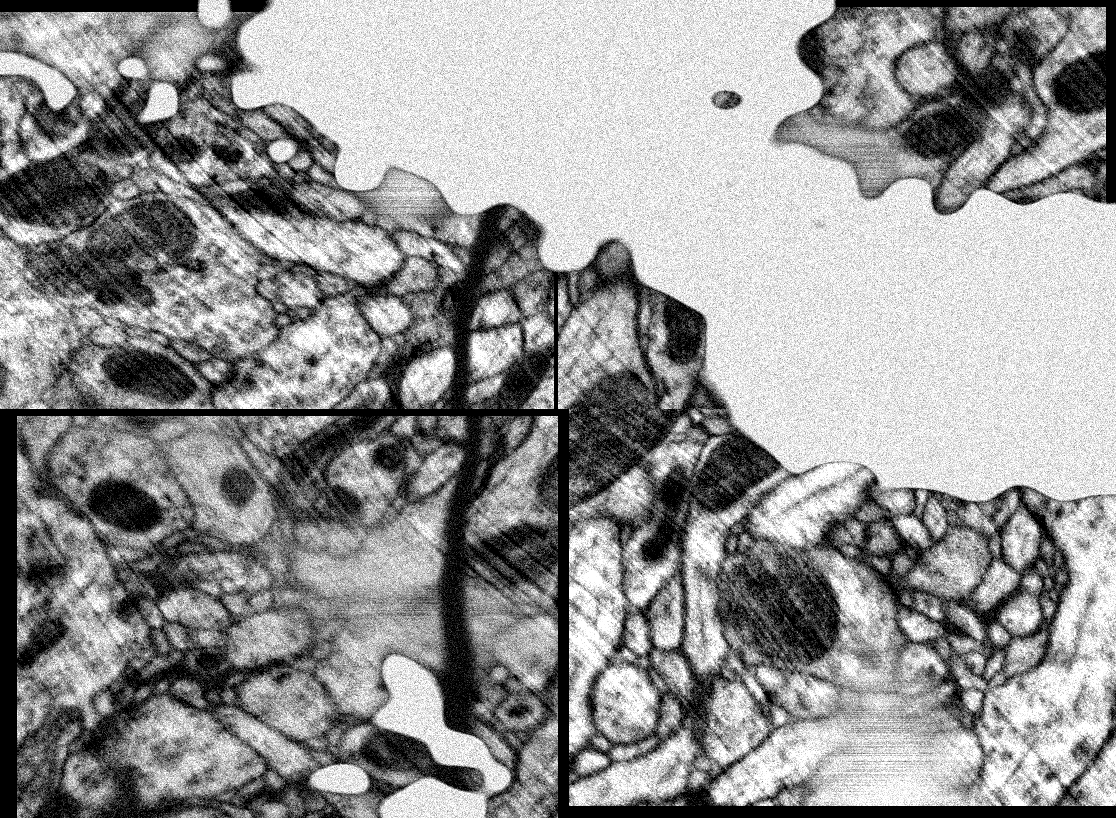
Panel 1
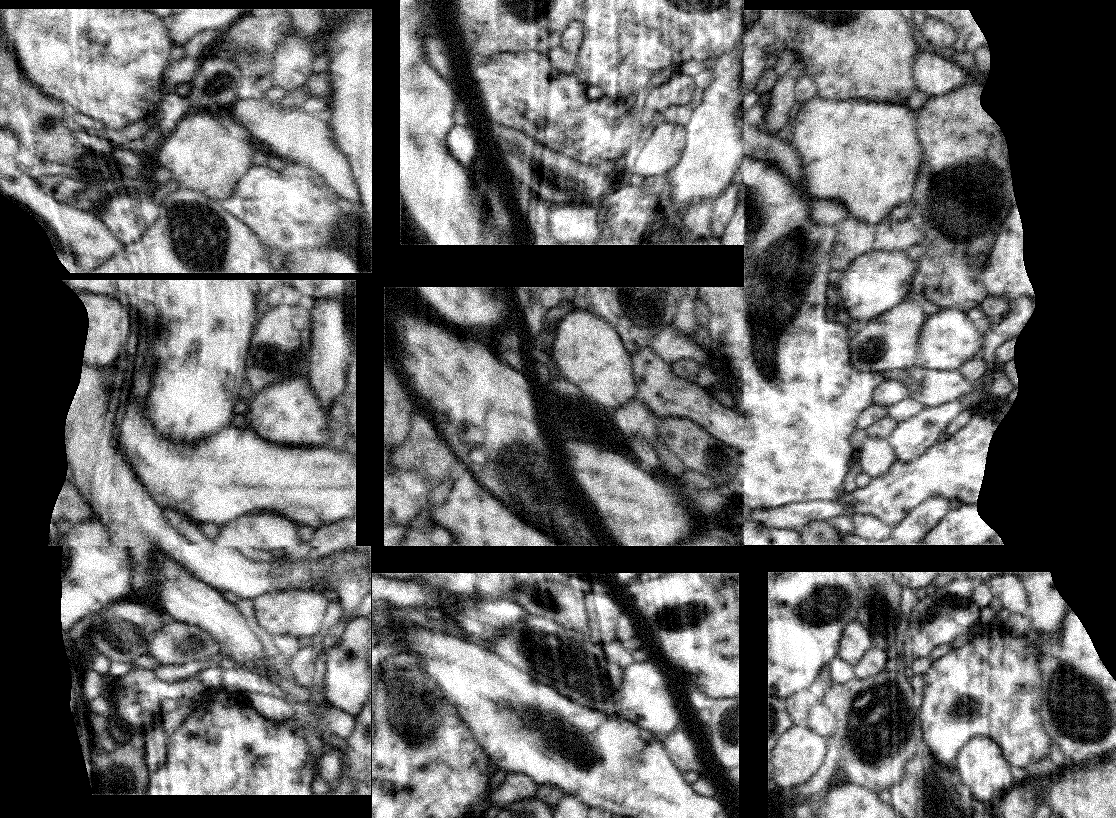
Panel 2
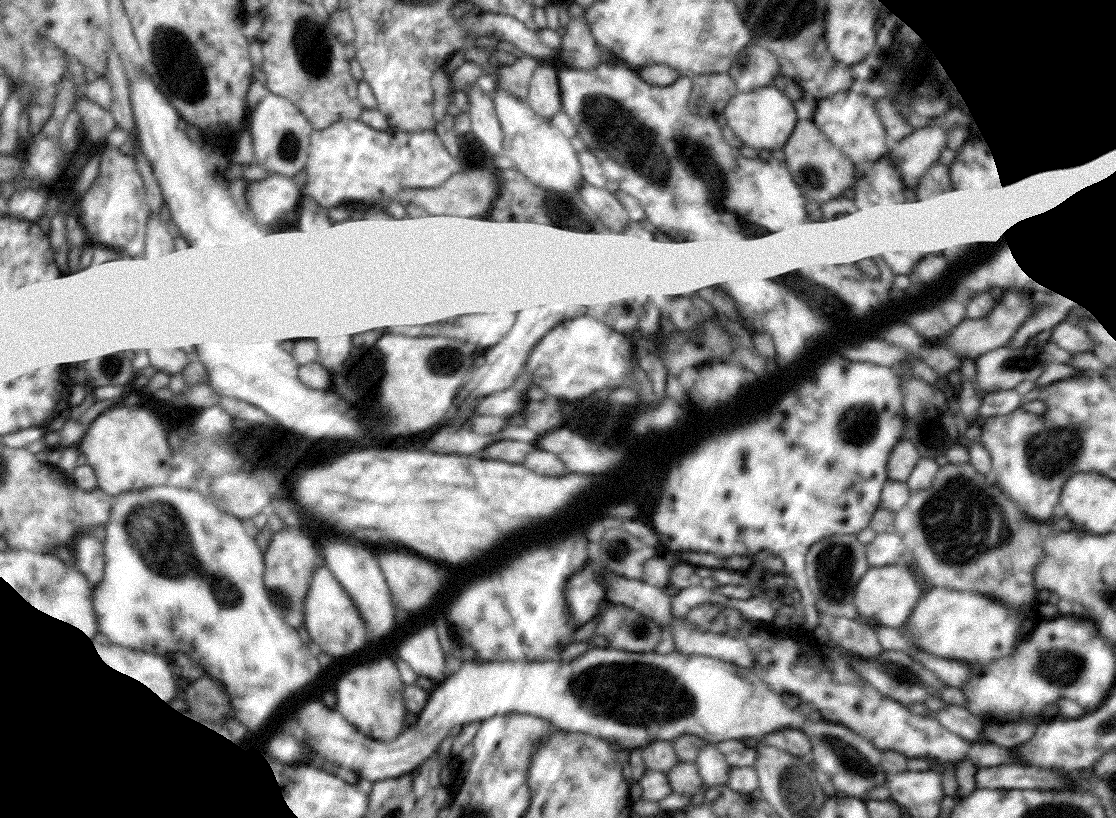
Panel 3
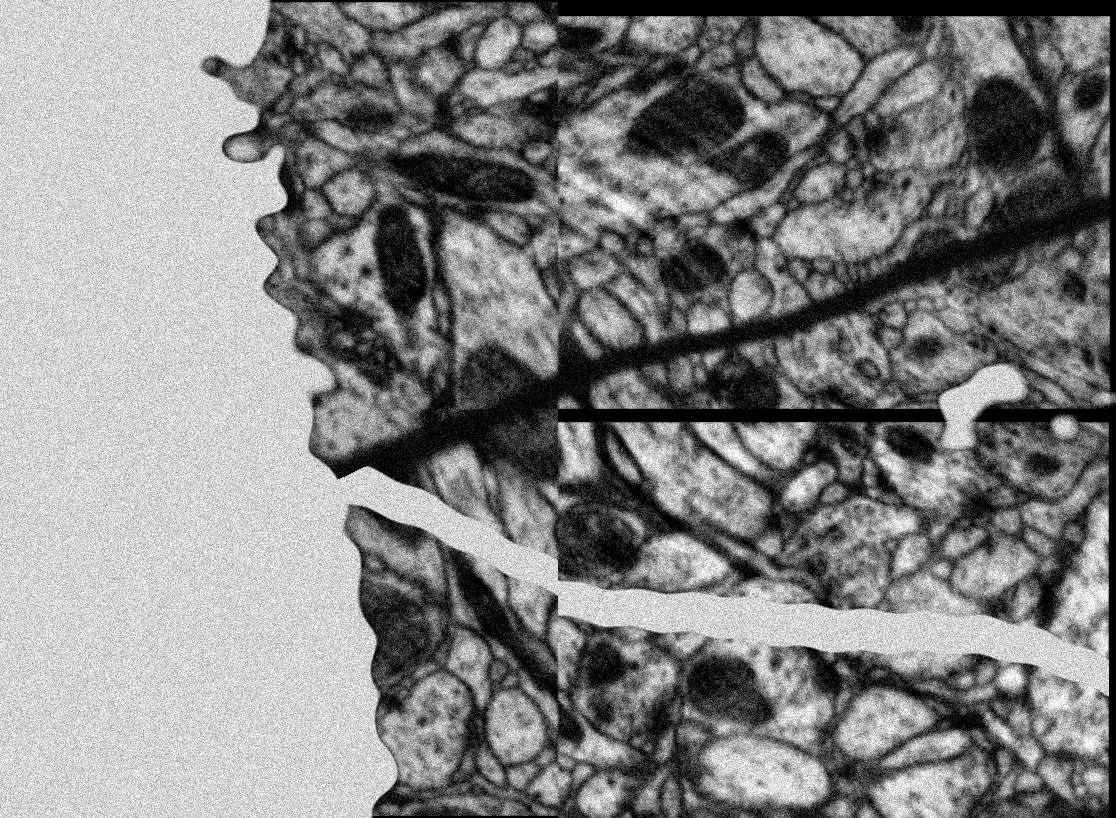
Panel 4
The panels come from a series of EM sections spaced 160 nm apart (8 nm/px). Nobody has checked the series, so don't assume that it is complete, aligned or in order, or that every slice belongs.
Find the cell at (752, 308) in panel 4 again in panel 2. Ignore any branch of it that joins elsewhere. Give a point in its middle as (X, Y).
(660, 155)

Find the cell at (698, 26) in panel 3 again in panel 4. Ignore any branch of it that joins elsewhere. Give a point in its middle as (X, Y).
(797, 53)

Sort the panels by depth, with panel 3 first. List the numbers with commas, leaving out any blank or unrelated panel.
3, 2, 1, 4

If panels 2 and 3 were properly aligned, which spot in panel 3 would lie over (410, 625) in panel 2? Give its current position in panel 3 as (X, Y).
(487, 665)

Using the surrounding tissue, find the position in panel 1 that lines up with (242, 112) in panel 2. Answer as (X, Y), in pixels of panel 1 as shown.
(261, 663)

